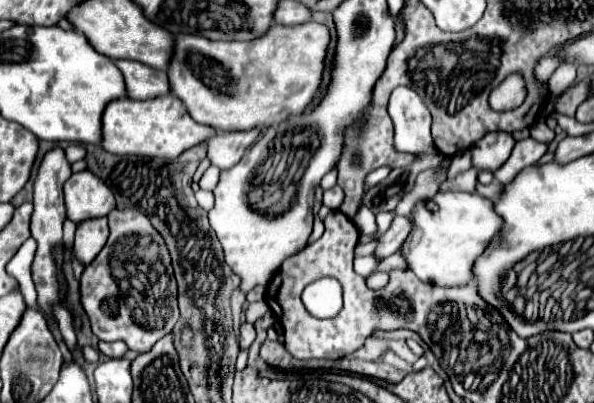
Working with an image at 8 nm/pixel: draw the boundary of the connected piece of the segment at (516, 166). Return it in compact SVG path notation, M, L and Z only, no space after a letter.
M525 138L525 140L515 142L515 148L513 148L509 160L495 172L495 178L501 184L513 182L521 170L533 166L545 152L547 152L547 146L533 140L533 138Z

